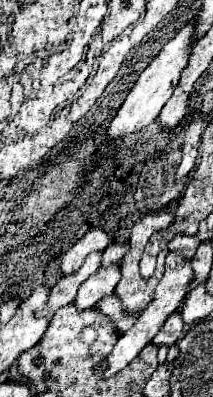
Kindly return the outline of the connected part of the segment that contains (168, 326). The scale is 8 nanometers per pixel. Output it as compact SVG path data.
M173 313L173 317L169 317L165 325L161 327L161 331L155 335L153 343L155 345L175 345L181 339L181 331L183 331L183 319L179 313Z

